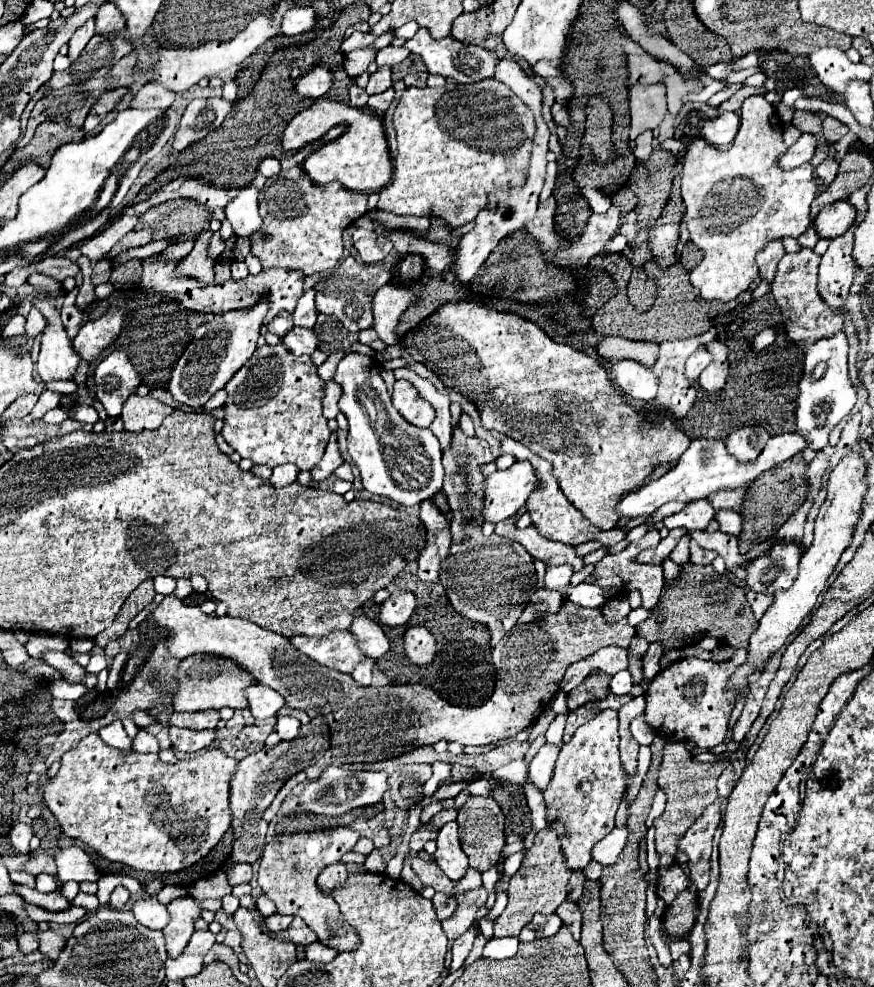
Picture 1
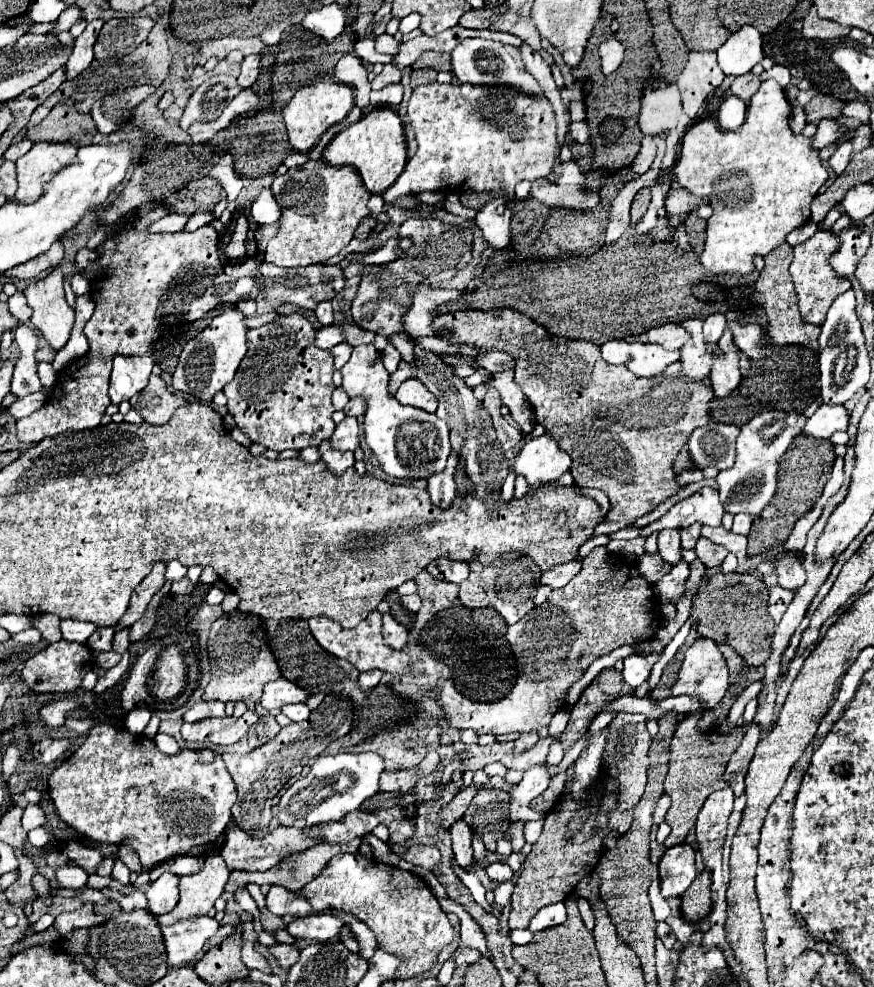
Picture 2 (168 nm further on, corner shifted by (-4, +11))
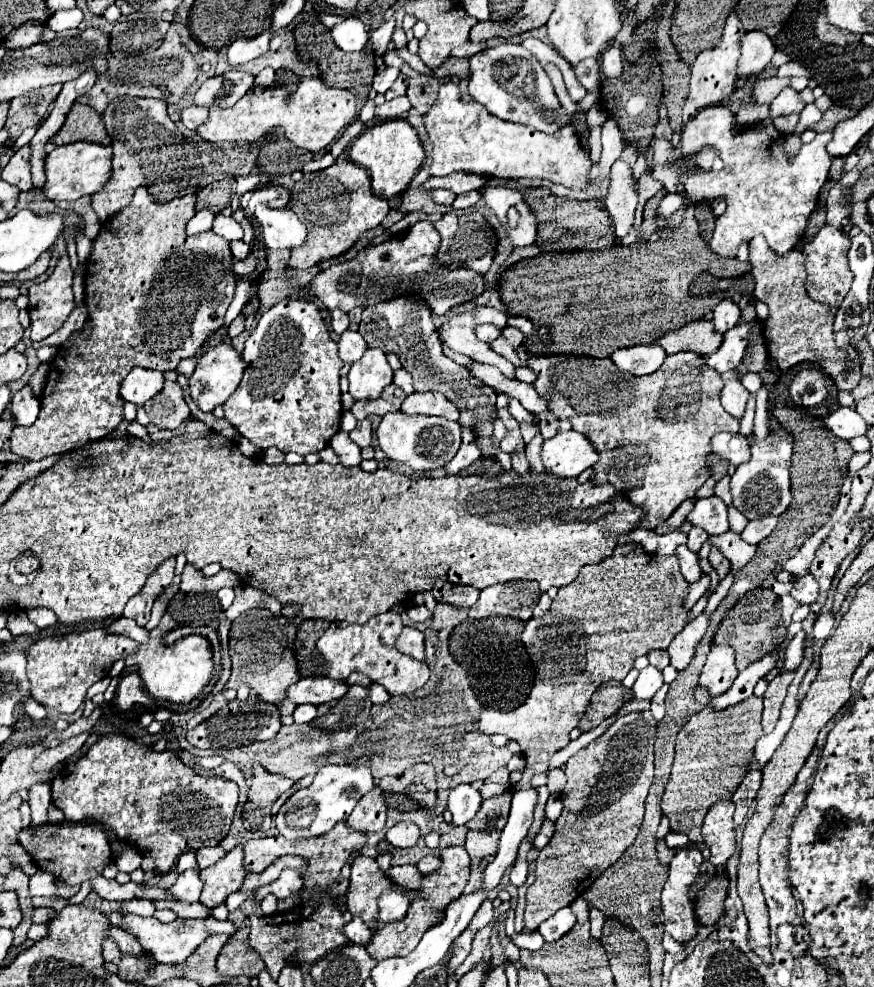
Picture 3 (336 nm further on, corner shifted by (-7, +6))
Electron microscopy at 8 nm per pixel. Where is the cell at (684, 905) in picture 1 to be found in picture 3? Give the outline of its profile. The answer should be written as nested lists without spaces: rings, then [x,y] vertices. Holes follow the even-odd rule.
[[[712,877],[704,889],[698,891],[694,899],[694,913],[700,925],[716,925],[718,917],[724,911],[724,899],[726,899],[726,877]]]

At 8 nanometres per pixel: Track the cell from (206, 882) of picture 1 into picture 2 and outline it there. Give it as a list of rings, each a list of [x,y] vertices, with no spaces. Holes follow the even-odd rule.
[[[361,838],[347,844],[317,844],[305,852],[281,860],[265,872],[239,872],[233,870],[227,888],[245,888],[247,884],[269,884],[285,886],[292,892],[303,888],[325,868],[325,864],[339,852],[357,852]]]

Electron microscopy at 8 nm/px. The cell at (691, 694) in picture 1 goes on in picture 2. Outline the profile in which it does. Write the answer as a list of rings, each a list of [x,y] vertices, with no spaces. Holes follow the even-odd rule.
[[[699,638],[685,650],[683,668],[677,684],[671,688],[673,696],[699,696],[707,708],[717,706],[729,688],[729,670],[717,644],[709,638]]]

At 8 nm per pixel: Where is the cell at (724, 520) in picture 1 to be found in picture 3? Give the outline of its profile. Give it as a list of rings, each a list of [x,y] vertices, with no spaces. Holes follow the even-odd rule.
[[[762,517],[762,519],[754,519],[746,525],[746,529],[740,533],[740,537],[752,545],[758,545],[764,537],[768,537],[772,533],[772,529],[776,527],[778,517]]]

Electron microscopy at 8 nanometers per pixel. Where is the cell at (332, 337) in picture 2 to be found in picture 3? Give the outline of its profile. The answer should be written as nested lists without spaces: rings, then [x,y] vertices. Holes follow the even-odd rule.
[[[344,331],[340,335],[340,341],[338,341],[338,357],[342,361],[348,361],[348,363],[354,363],[362,357],[362,353],[368,349],[364,337],[356,331]]]

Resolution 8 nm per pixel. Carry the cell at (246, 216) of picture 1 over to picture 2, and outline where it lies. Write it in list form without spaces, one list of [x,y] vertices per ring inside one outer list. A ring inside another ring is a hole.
[[[263,190],[259,198],[251,204],[251,218],[257,224],[275,224],[281,218],[281,208],[275,202],[275,196],[271,190]]]

